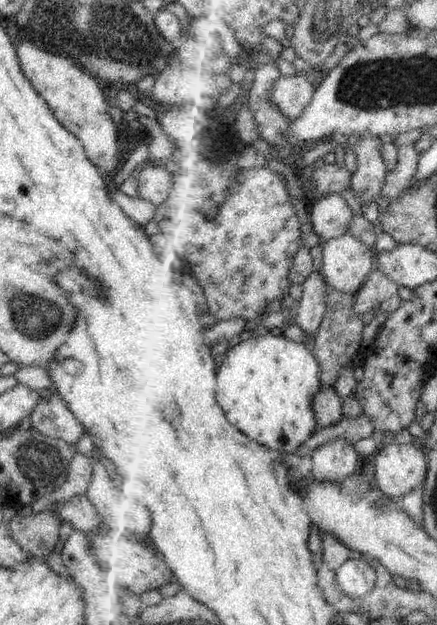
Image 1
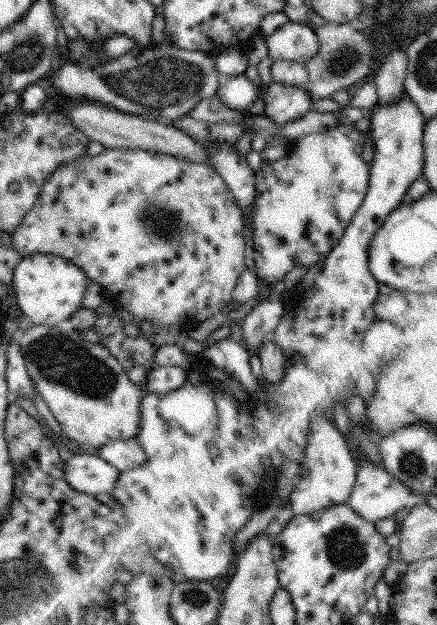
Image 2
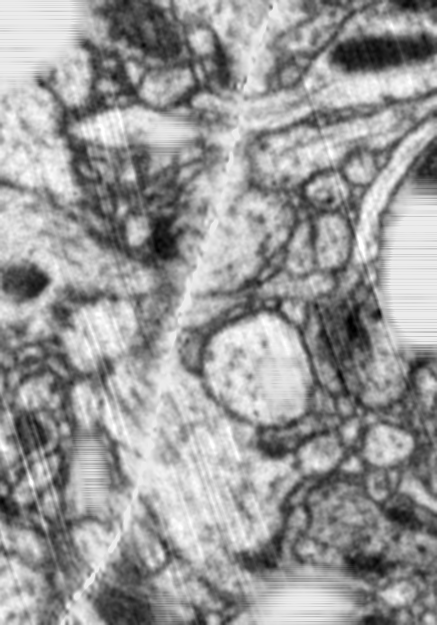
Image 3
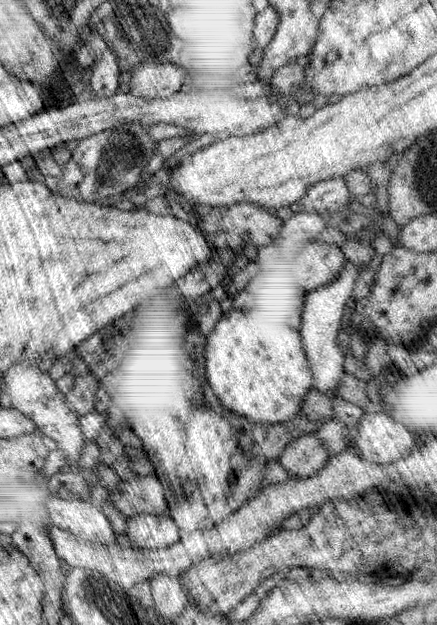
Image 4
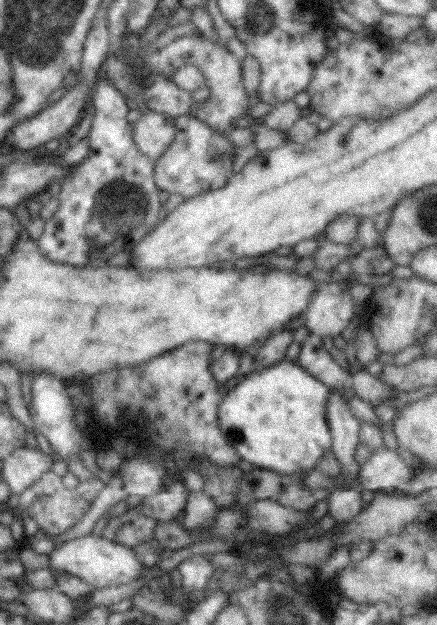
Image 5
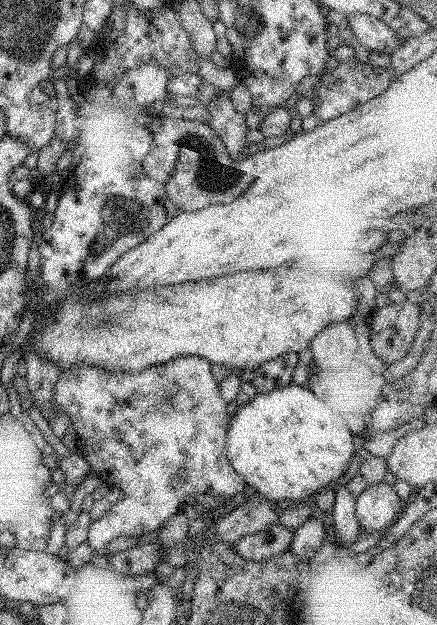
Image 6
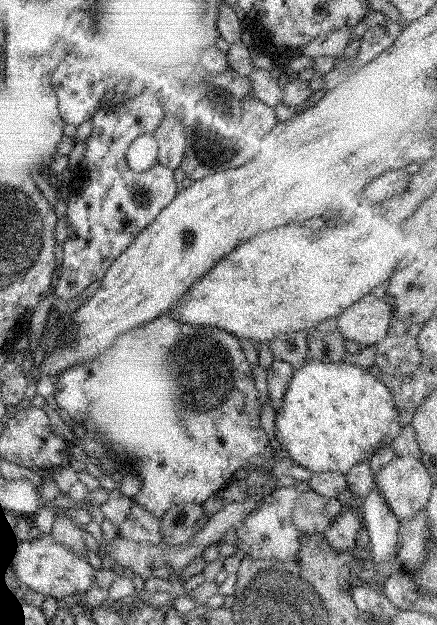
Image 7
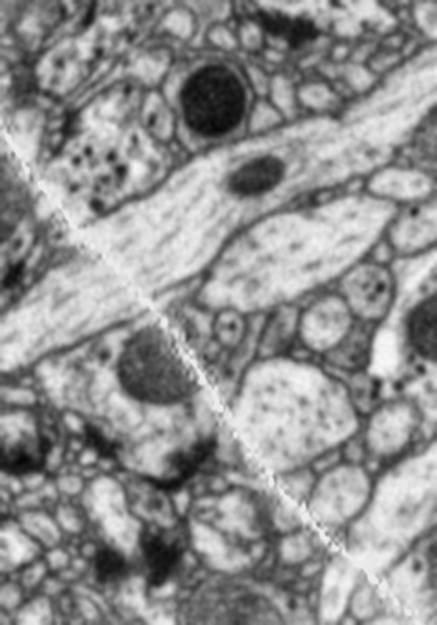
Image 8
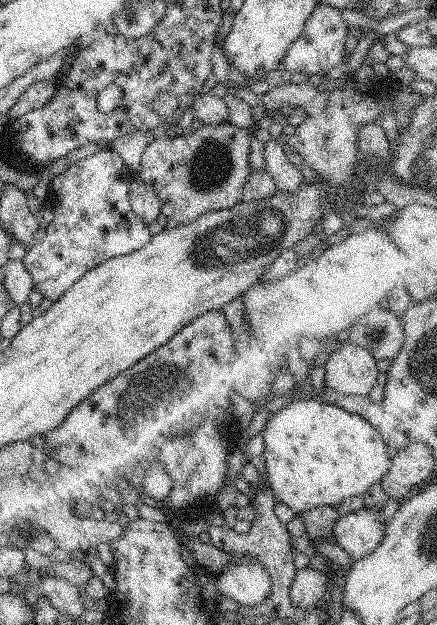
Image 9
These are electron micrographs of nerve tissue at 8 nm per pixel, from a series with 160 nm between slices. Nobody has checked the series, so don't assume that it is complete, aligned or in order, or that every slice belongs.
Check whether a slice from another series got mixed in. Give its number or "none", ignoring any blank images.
2

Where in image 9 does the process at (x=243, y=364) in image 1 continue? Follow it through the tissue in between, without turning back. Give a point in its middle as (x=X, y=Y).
(x=316, y=454)

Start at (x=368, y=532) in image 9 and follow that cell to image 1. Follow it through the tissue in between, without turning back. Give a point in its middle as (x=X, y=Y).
(x=400, y=467)

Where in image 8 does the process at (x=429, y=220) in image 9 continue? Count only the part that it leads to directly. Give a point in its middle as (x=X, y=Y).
(x=403, y=185)

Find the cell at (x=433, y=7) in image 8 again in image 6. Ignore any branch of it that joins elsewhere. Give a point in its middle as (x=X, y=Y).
(x=377, y=37)

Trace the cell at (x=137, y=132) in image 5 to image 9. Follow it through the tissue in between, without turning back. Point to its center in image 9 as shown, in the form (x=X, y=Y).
(x=145, y=200)

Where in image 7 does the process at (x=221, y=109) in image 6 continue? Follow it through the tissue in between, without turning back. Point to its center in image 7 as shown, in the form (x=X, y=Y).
(x=257, y=121)

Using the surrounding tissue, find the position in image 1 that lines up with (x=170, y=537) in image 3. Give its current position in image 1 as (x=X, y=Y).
(x=188, y=558)

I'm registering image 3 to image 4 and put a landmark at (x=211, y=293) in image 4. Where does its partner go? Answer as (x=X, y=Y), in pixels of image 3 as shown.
(x=225, y=308)

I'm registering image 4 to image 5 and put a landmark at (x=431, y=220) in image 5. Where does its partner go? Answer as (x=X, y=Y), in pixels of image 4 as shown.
(x=435, y=198)

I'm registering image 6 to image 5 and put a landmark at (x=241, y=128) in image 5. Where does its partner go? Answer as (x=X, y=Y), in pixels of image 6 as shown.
(x=223, y=129)

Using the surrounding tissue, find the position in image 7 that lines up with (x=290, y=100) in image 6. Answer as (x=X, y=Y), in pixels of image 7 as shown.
(x=303, y=64)

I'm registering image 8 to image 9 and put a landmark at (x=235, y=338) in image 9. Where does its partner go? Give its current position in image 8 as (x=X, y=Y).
(x=231, y=285)

